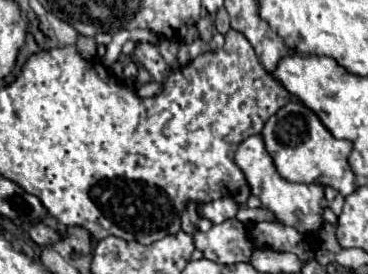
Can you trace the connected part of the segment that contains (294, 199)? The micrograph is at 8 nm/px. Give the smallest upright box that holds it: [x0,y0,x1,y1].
[234,134,324,242]

